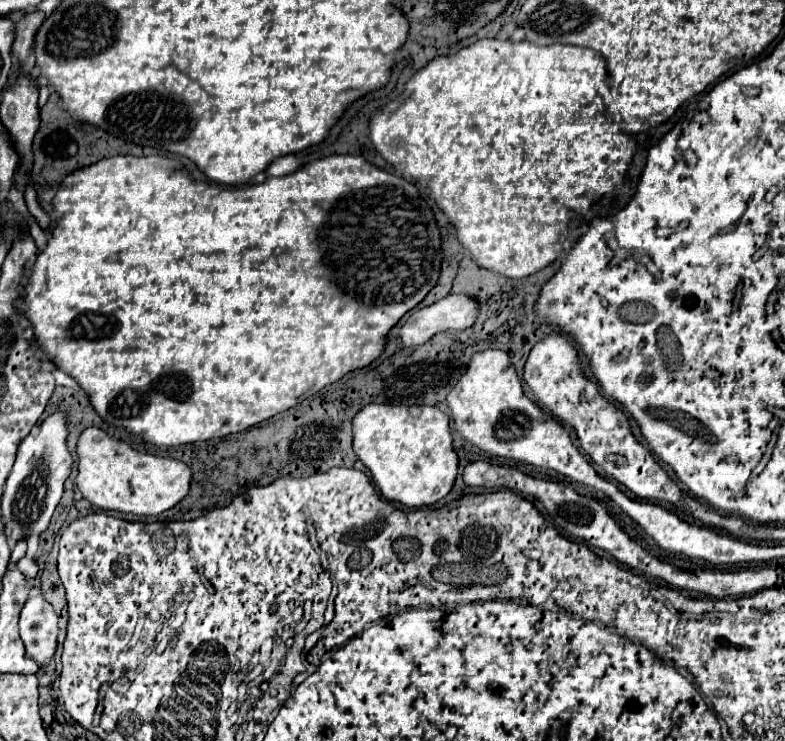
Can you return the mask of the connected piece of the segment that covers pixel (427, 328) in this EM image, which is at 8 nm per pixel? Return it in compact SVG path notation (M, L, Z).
M450 293L434 305L412 313L406 325L400 329L400 339L404 347L412 347L430 341L440 331L468 329L478 319L478 307L480 305L474 297Z

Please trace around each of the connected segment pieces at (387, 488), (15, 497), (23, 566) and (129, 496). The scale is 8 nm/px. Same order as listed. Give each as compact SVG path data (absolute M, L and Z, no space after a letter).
M370 403L354 417L352 447L358 459L370 469L382 495L406 507L434 505L452 491L458 475L450 419L438 407Z
M58 409L42 421L36 433L28 435L20 443L16 463L12 467L12 473L6 481L6 489L2 495L2 513L4 513L2 523L6 527L6 537L10 545L14 545L22 537L40 535L48 527L50 517L62 499L64 481L68 479L74 463L66 447L66 439L68 439L68 413Z
M22 557L17 563L17 568L20 569L26 577L30 577L30 579L34 579L36 573L38 573L38 565L36 565L36 561L30 559L30 557Z
M88 427L78 441L78 489L84 499L104 511L132 515L160 515L188 495L192 469L178 459L134 451L98 427Z

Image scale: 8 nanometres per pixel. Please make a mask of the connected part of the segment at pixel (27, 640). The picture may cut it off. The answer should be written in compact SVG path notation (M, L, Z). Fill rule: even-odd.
M42 595L30 597L20 613L20 637L28 657L32 657L40 669L46 667L56 653L58 619L58 613Z

